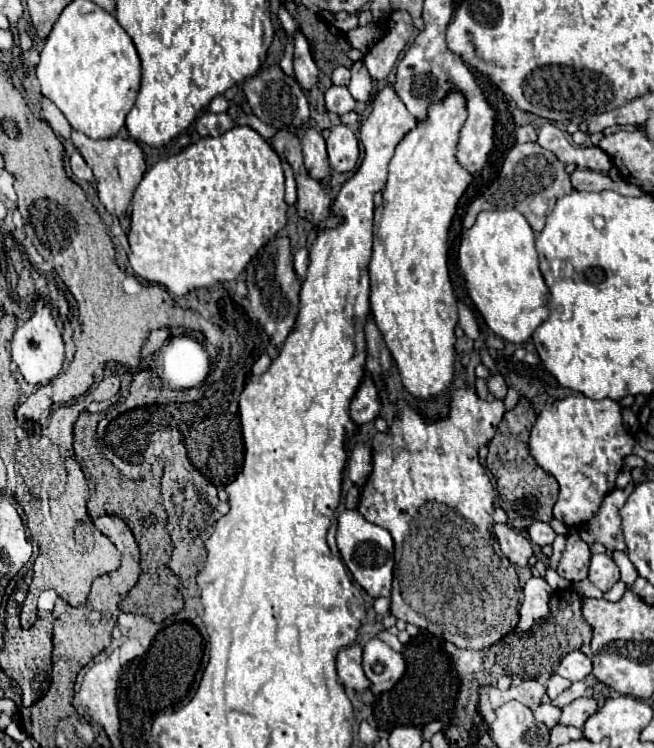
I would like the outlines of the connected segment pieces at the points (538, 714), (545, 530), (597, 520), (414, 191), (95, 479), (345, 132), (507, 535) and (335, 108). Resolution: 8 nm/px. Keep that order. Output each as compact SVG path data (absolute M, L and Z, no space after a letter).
M542 703L536 711L534 711L534 719L538 723L544 723L548 729L554 729L558 725L558 717L560 717L560 709L550 705L550 703Z
M536 521L534 525L530 525L528 529L528 535L530 539L536 543L536 545L552 545L554 539L556 539L556 533L552 531L552 527L544 521Z
M630 483L624 489L614 489L614 493L608 493L606 501L602 503L602 509L598 511L598 517L594 517L594 521L590 521L586 529L572 529L570 533L580 535L586 543L602 543L606 549L618 549L626 553L618 509L626 503L634 487L636 485Z
M452 87L438 103L430 103L428 105L428 113L426 113L426 119L424 121L418 121L418 125L408 131L404 135L404 139L398 143L396 147L396 153L390 161L390 171L388 171L388 181L386 181L386 187L384 187L384 201L382 205L374 211L374 247L372 247L372 259L370 259L370 309L374 313L374 319L376 319L376 325L378 329L382 331L384 335L384 341L400 369L400 375L402 375L402 383L404 387L416 397L416 399L428 399L428 397L436 397L440 393L444 393L452 381L452 375L454 375L454 327L456 327L456 321L458 321L458 311L456 311L456 299L454 299L454 291L452 291L452 283L450 283L450 277L448 277L448 229L450 229L450 223L452 223L452 217L456 213L456 205L458 205L458 199L462 197L462 193L466 191L468 183L472 181L472 173L458 161L456 157L456 151L458 151L458 141L460 141L460 129L464 127L466 123L466 117L468 117L468 111L466 111L466 97L462 91L458 91L456 87Z
M84 411L74 425L76 461L82 465L82 471L86 473L88 487L90 487L88 515L92 519L102 517L102 515L116 515L132 529L136 543L140 547L140 555L142 555L142 575L140 575L138 583L132 587L132 591L128 593L128 597L120 601L120 609L124 613L146 615L154 623L162 623L164 619L168 619L184 609L184 599L182 599L182 591L180 591L180 581L168 567L168 559L172 553L172 541L166 531L166 511L164 511L162 497L160 497L160 481L150 481L150 479L132 481L132 479L124 477L106 457L94 455L90 441L86 445L84 437L96 435L96 423L98 423L98 415Z
M338 125L330 129L330 137L326 139L328 145L328 157L330 157L330 167L338 173L352 171L358 163L358 139L356 135L346 127Z
M496 523L494 525L494 535L500 543L502 553L518 567L526 567L530 555L532 555L532 545L530 541L516 529L512 529L506 523Z
M332 85L332 87L326 91L324 99L326 99L328 111L332 111L332 113L336 113L336 115L344 115L344 113L352 111L354 105L356 105L356 101L354 101L354 97L350 95L348 87L338 87L338 85Z

